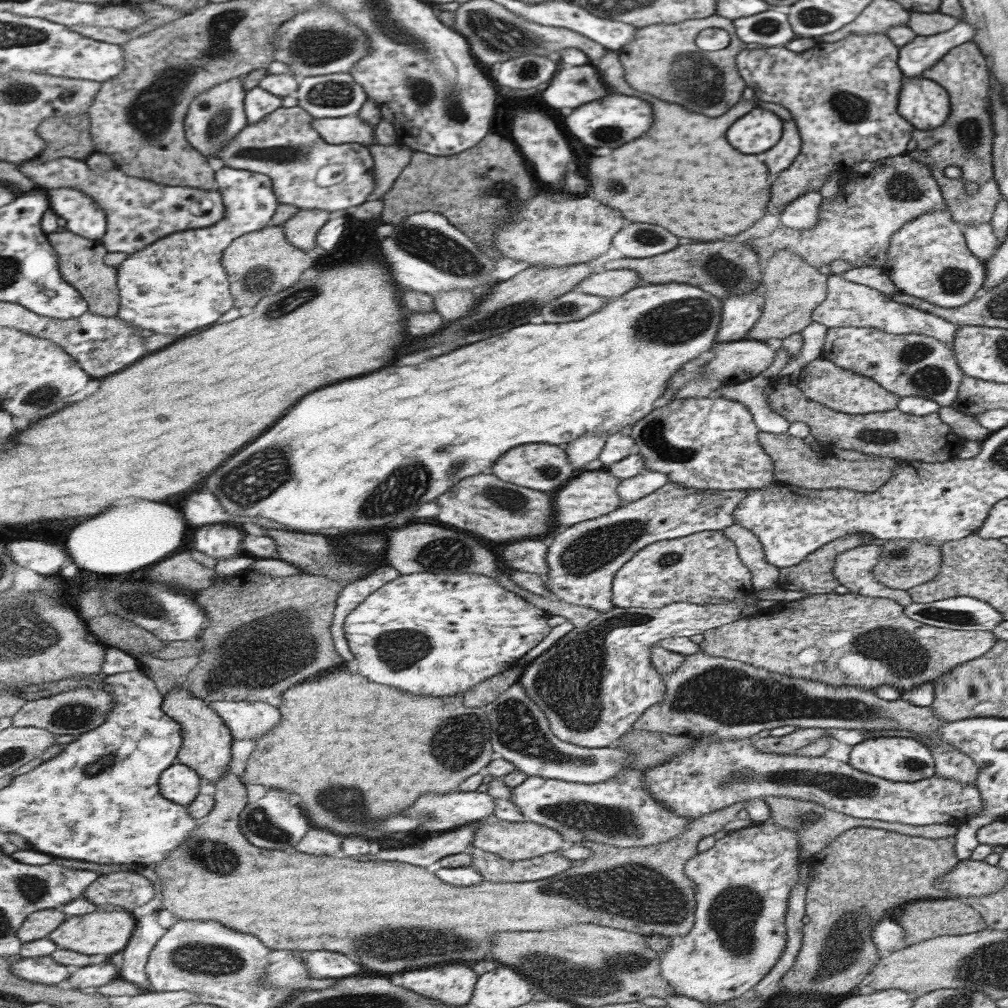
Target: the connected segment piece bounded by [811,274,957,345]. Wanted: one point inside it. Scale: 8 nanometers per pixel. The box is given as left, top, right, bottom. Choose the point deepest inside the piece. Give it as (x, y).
(851, 305)

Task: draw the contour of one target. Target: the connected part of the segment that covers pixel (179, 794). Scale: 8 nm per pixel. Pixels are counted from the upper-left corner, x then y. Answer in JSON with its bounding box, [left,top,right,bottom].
[160,762,201,807]

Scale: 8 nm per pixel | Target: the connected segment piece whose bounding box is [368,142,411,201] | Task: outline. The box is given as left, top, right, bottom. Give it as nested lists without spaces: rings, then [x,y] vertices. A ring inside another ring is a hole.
[[[373,142],[370,151],[375,168],[375,188],[372,194],[369,194],[368,201],[384,201],[391,186],[394,186],[393,180],[400,176],[399,172],[404,170],[405,164],[409,162],[411,147],[402,145],[399,148],[392,144]]]

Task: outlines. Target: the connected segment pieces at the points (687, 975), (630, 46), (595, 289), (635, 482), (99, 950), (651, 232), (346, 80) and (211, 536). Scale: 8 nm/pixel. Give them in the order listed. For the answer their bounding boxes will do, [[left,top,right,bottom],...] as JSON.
[[656,821,801,1004],[615,14,745,116],[573,269,645,299],[617,470,667,506],[49,909,137,955],[612,224,679,258],[297,73,367,119],[195,523,245,560]]

